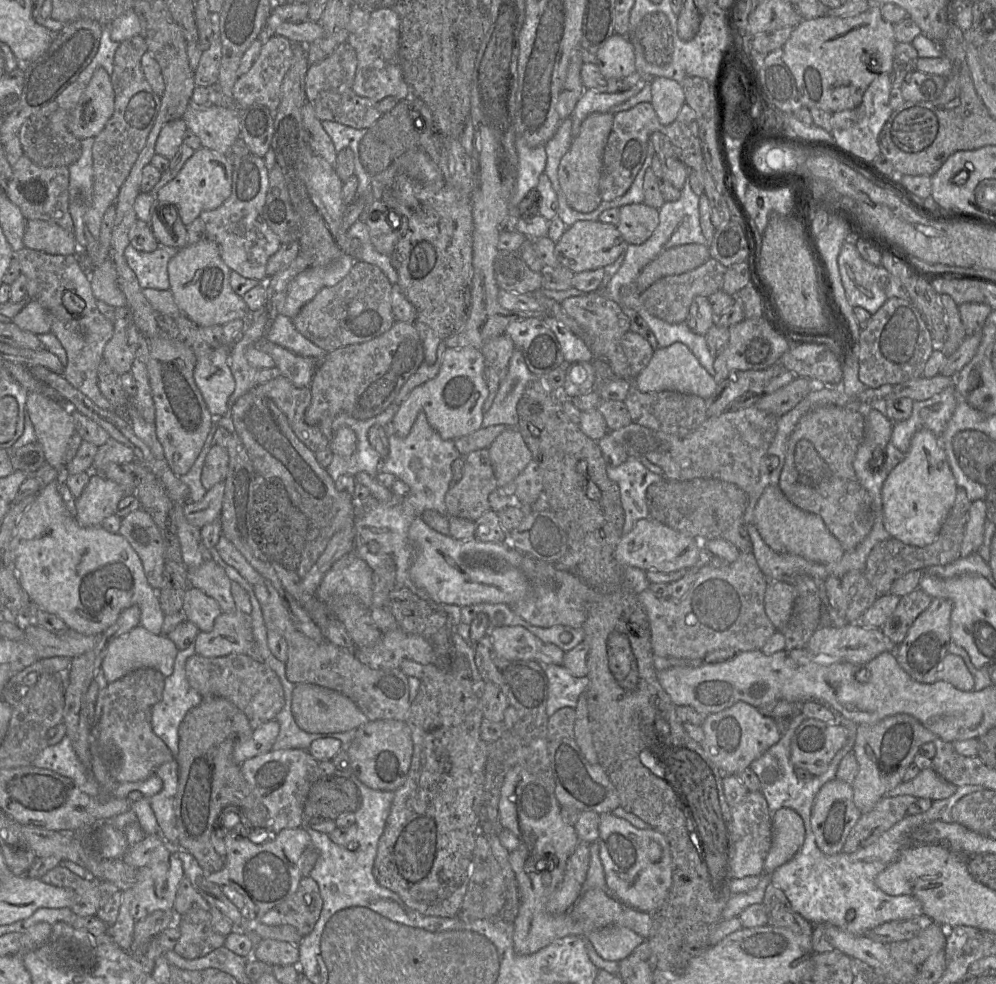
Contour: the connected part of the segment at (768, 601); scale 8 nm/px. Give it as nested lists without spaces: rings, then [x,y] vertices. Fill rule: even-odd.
[[[787,581],[769,582],[764,596],[764,607],[776,631],[782,629],[790,619],[796,596],[795,587]]]

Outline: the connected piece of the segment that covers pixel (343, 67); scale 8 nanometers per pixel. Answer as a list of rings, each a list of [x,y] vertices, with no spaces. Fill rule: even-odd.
[[[344,42],[329,57],[309,66],[305,75],[306,98],[319,120],[368,130],[383,116],[378,102],[361,97],[353,91],[357,65],[356,51],[348,42]]]

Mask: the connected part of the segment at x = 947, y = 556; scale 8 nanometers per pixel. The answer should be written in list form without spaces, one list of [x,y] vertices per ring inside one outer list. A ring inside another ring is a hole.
[[[957,487],[953,507],[935,541],[927,546],[918,547],[905,544],[894,537],[877,543],[868,556],[863,573],[876,590],[878,596],[889,593],[893,583],[909,571],[926,570],[932,566],[946,565],[960,558],[961,544],[969,518],[971,503],[972,501],[968,498],[965,489]]]

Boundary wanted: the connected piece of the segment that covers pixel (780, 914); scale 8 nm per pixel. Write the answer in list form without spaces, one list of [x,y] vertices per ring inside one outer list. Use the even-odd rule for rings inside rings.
[[[772,883],[765,890],[762,904],[767,913],[769,925],[787,928],[798,934],[812,935],[814,925],[796,913],[784,892]]]

